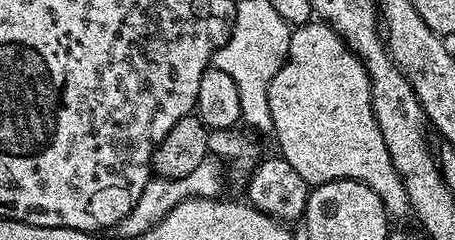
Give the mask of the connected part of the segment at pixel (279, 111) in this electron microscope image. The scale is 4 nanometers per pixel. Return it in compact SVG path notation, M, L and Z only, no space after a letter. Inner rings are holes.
M310 21L304 23L302 27L292 28L289 37L289 55L285 58L285 64L279 69L279 73L271 80L269 104L271 105L271 121L273 122L272 134L274 136L277 135L277 147L281 150L278 151L280 158L285 159L287 165L291 165L291 169L295 169L295 173L299 173L299 177L303 177L303 181L316 185L326 183L327 181L354 179L371 189L375 189L375 193L379 193L379 197L385 202L386 213L394 220L403 218L405 214L407 216L410 214L411 208L409 206L409 198L407 197L407 189L391 161L391 153L387 153L387 141L383 141L383 133L379 131L379 121L375 121L375 113L371 105L371 89L369 88L367 69L361 63L360 57L354 55L349 50L349 47L342 41L334 27L330 27L329 24L320 21Z

